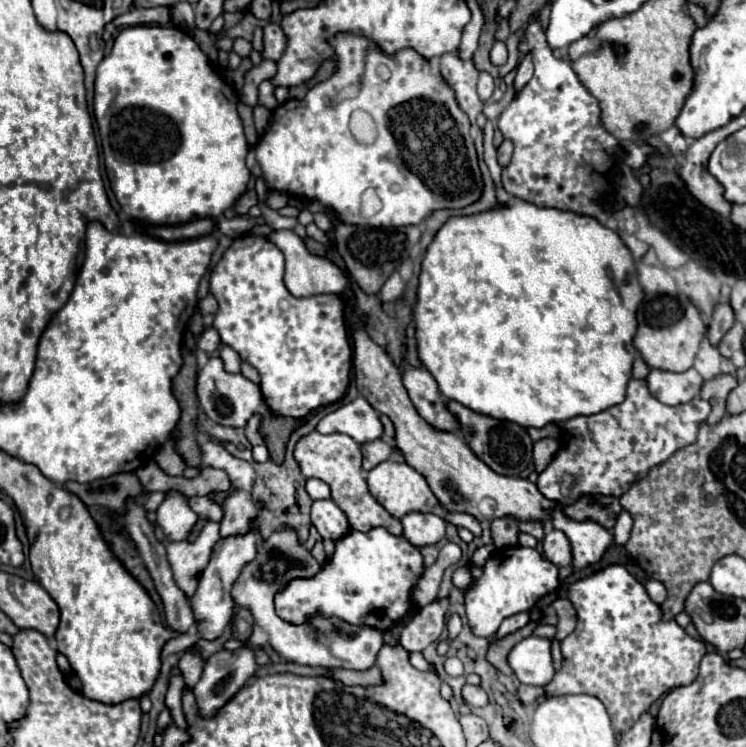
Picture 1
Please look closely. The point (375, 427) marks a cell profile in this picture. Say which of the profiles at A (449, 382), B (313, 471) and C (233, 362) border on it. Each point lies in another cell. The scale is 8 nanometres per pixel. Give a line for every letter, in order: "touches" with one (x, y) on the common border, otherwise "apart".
A: apart
B: touches (340, 433)
C: apart

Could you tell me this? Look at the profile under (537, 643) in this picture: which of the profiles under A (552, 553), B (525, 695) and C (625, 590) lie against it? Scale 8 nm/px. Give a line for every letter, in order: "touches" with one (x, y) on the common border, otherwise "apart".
A: apart
B: touches (531, 685)
C: touches (550, 679)

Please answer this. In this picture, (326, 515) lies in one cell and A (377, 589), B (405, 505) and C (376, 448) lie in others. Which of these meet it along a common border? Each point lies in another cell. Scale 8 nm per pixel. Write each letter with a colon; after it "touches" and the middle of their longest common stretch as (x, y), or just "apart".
A: touches (344, 537)
B: apart
C: apart

